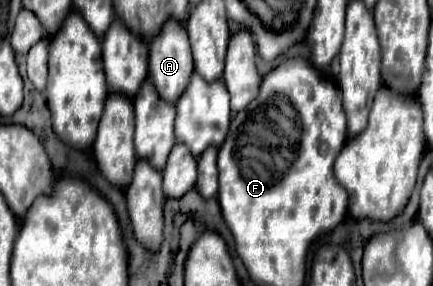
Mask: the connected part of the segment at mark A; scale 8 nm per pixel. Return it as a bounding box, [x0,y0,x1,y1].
[149,21,193,103]

